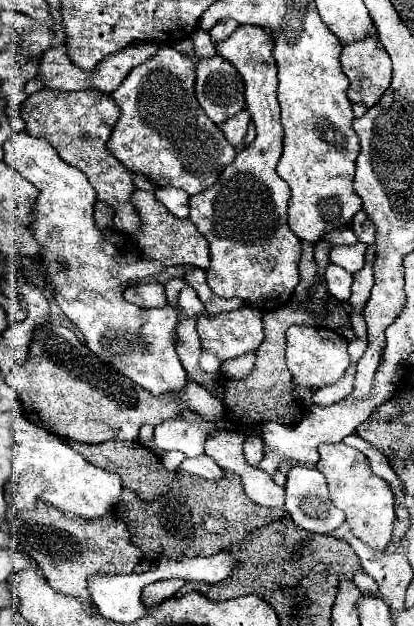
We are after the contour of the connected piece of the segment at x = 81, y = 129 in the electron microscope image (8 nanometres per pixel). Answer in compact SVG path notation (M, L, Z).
M41 90L21 104L21 116L31 136L45 138L57 150L61 160L79 168L89 178L91 186L97 190L97 198L115 210L113 222L117 232L131 234L141 226L137 208L131 202L135 192L133 172L129 172L107 148L107 140L119 118L119 106L109 94L97 94L95 90Z

